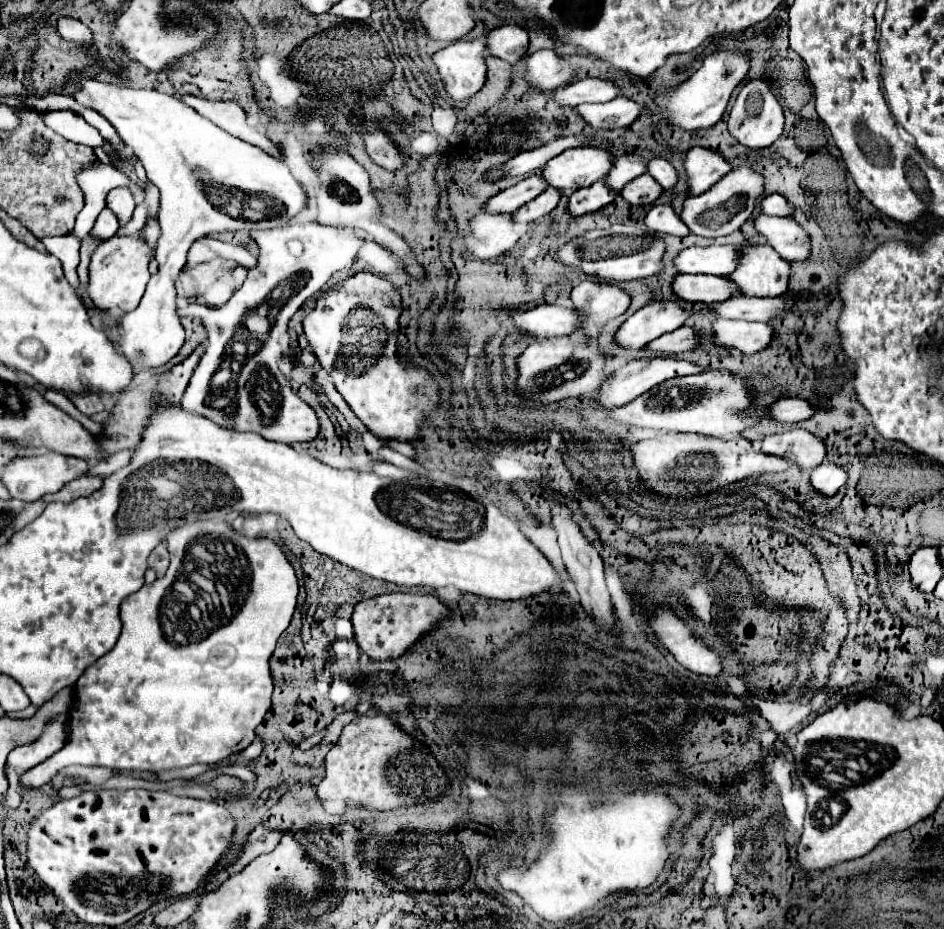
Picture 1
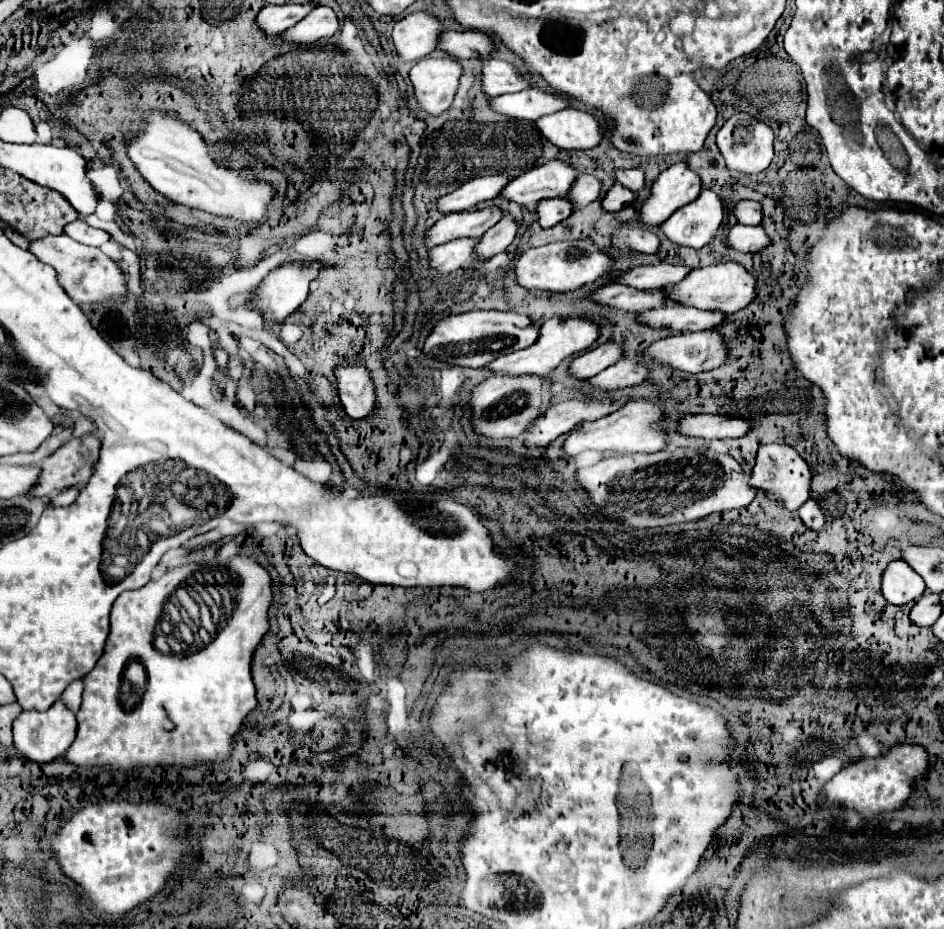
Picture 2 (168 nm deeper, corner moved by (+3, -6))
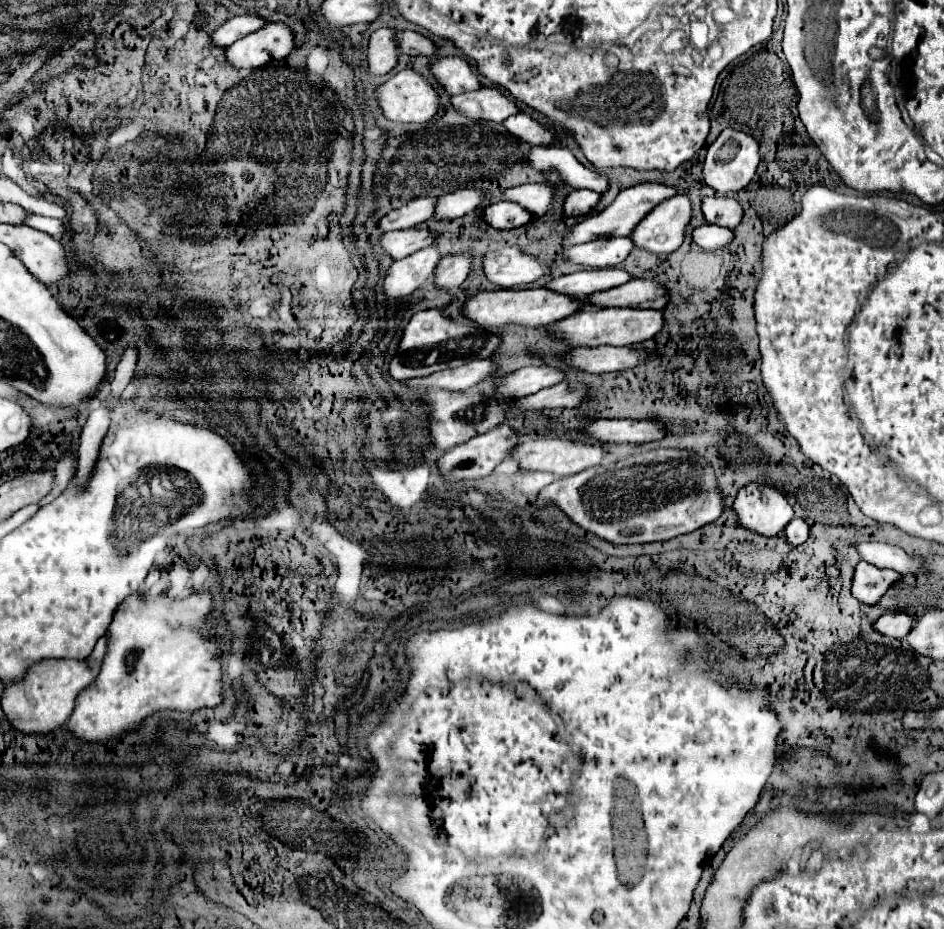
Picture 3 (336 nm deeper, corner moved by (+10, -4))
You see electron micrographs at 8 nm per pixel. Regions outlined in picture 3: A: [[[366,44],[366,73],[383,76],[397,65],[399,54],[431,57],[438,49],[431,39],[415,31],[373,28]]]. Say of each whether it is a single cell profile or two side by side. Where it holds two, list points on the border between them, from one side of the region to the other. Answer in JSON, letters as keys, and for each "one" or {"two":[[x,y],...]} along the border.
{"A":{"two":[[397,32],[391,39],[394,42],[395,48],[400,53]]}}

